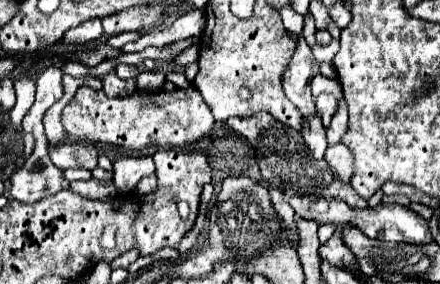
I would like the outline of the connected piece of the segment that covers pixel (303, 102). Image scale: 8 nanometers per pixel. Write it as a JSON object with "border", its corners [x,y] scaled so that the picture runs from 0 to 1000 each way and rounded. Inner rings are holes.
{"border":[[[682,127],[673,176],[659,204],[659,225],[650,232],[641,261],[641,310],[645,310],[645,331],[673,366],[673,380],[691,408],[718,387],[714,338],[705,324],[705,289],[723,254],[727,254],[727,218],[709,197],[705,162]]]}

